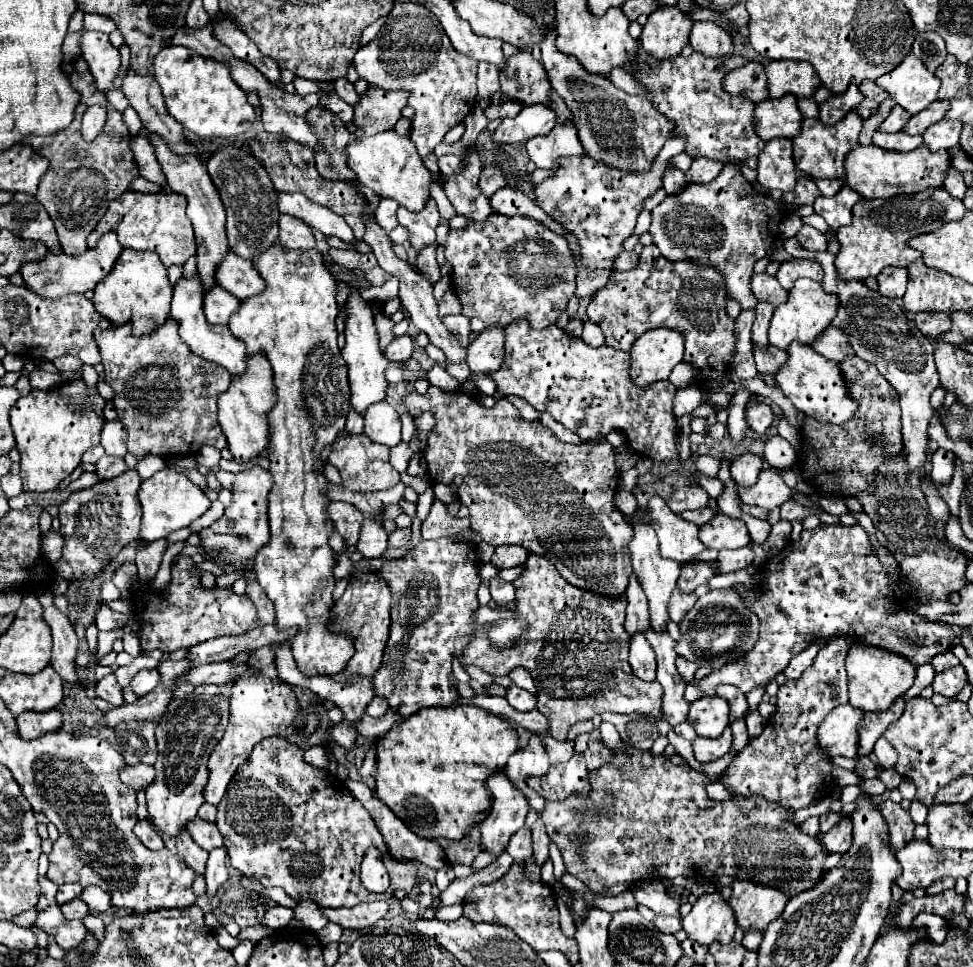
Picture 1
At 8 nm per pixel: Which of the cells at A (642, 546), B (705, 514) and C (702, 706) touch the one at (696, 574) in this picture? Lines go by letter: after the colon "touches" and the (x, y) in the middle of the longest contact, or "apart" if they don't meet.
A: touches (678, 575)
B: apart
C: apart

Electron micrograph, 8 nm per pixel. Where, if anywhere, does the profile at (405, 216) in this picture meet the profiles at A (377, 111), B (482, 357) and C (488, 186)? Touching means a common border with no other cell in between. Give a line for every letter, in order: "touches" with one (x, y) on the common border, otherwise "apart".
A: apart
B: apart
C: apart

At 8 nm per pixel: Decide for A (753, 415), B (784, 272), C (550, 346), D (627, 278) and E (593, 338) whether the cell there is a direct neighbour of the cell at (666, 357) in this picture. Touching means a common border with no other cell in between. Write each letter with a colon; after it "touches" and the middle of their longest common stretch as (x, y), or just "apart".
A: apart
B: apart
C: touches (632, 379)
D: touches (669, 329)
E: apart

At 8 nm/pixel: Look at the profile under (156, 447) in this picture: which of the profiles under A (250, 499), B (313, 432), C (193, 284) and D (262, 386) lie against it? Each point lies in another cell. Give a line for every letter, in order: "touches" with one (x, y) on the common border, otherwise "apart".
A: apart
B: apart
C: touches (192, 351)
D: touches (217, 412)

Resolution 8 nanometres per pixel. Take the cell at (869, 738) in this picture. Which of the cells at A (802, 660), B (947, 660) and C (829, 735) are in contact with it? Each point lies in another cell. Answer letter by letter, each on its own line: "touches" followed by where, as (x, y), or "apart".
A: apart
B: apart
C: touches (858, 733)

